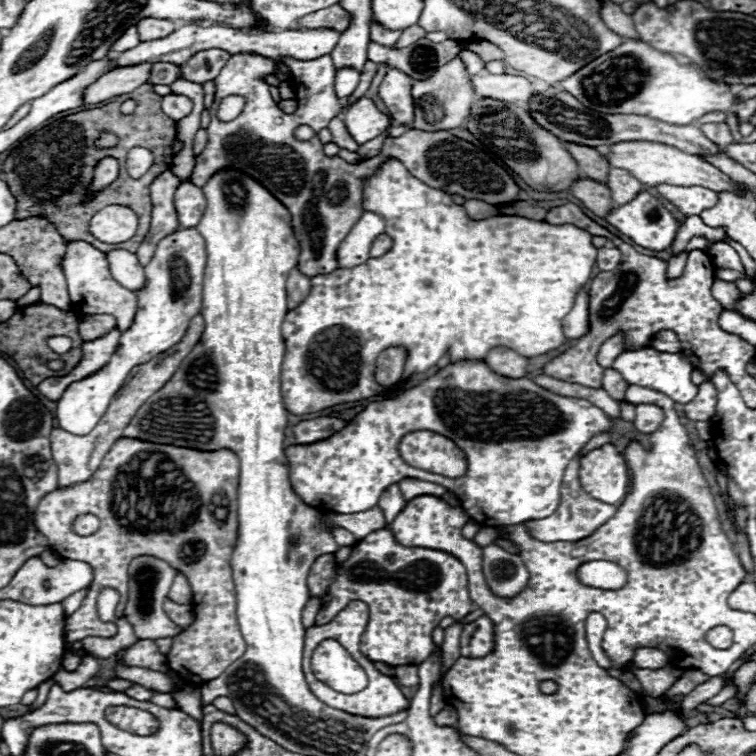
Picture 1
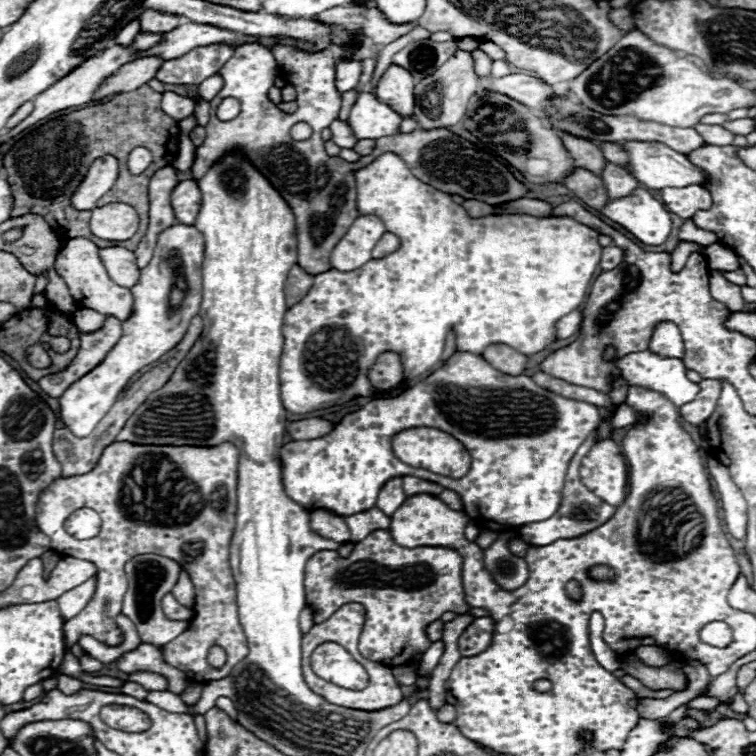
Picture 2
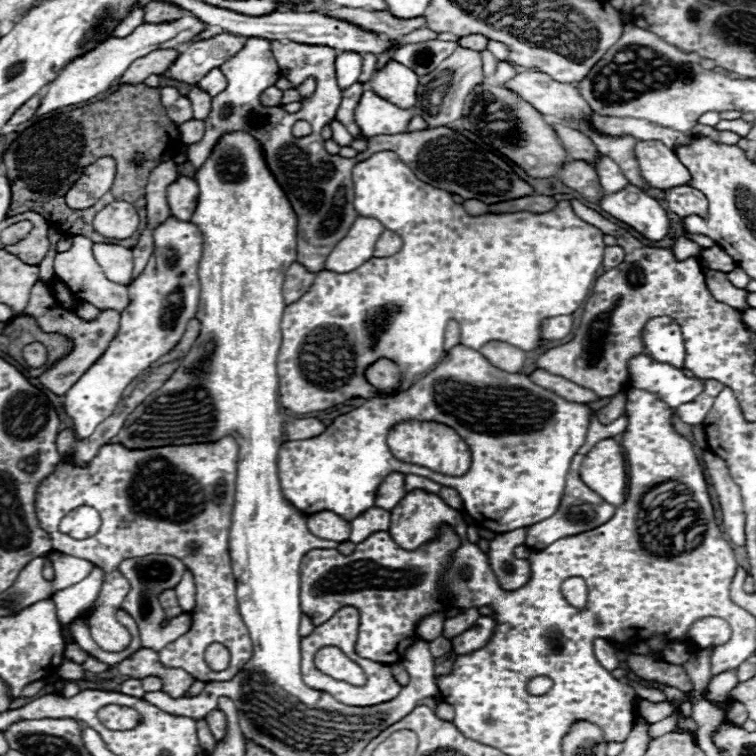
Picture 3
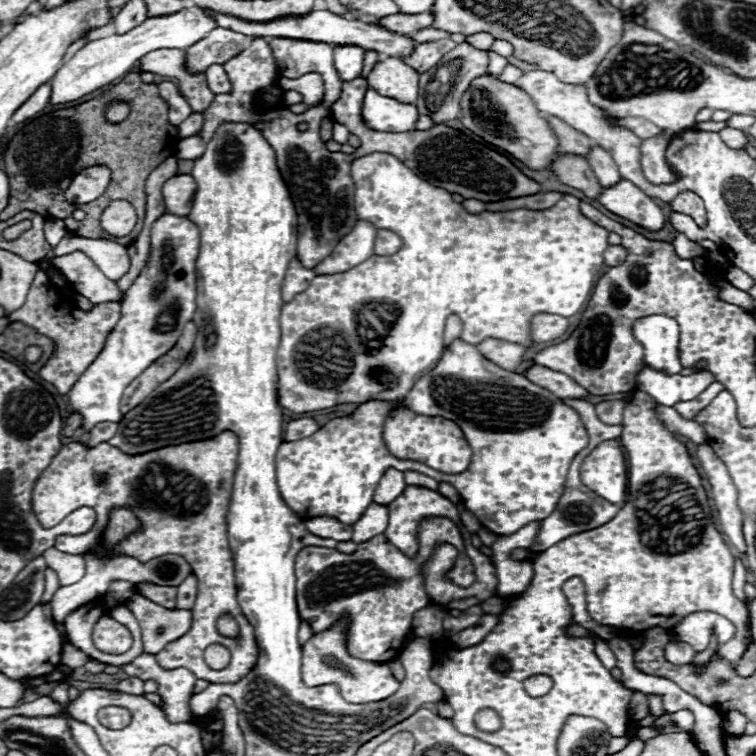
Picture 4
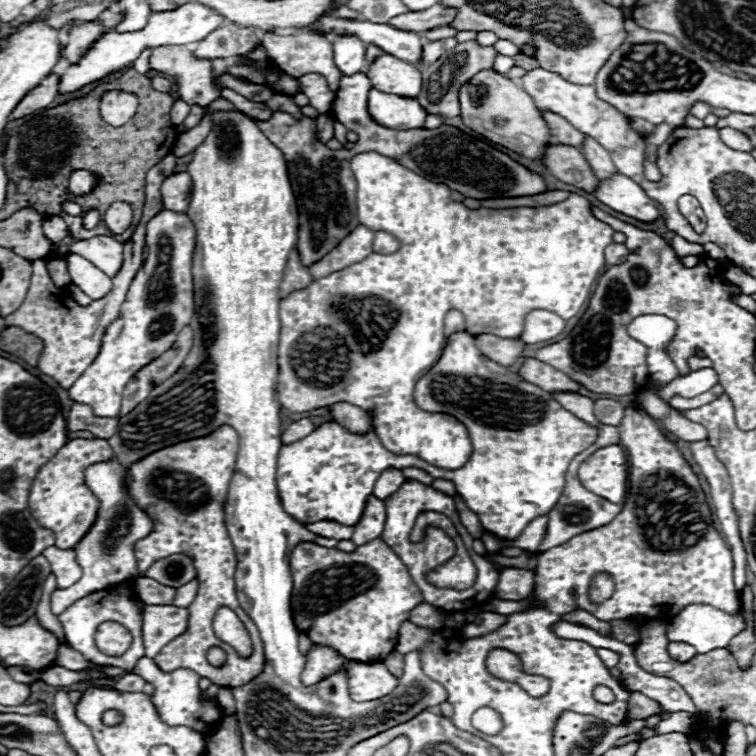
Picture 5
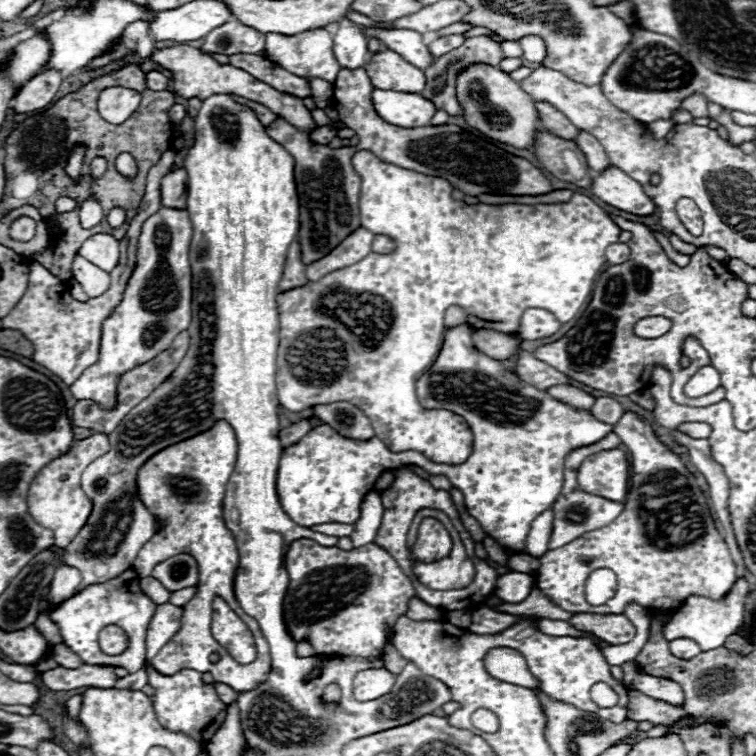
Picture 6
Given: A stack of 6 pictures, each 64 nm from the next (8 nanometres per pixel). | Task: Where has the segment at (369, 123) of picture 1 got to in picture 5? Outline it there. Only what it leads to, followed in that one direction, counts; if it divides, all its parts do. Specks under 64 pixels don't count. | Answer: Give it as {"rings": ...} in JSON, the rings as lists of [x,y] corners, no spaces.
{"rings":[[[372,88],[368,94],[368,110],[378,124],[396,130],[422,128],[428,116],[428,112],[424,112],[424,108],[416,98],[404,98],[380,92],[376,88]]]}

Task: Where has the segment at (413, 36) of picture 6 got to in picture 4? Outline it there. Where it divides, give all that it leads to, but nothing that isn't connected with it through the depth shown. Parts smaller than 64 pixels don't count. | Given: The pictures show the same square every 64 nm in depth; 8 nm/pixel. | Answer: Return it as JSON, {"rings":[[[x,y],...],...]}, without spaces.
{"rings":[[[318,10],[312,12],[304,18],[284,18],[284,20],[276,20],[276,22],[268,22],[268,24],[256,24],[256,22],[244,22],[238,18],[230,18],[224,14],[214,14],[216,22],[220,28],[230,28],[248,36],[262,36],[262,38],[304,38],[304,40],[314,40],[314,42],[328,42],[328,44],[356,44],[362,46],[364,50],[376,50],[380,54],[386,56],[396,56],[396,58],[404,58],[410,56],[414,52],[416,42],[410,36],[396,36],[396,32],[384,32],[384,28],[376,28],[376,24],[368,24],[364,20],[348,20],[344,16],[336,16],[328,10]]]}

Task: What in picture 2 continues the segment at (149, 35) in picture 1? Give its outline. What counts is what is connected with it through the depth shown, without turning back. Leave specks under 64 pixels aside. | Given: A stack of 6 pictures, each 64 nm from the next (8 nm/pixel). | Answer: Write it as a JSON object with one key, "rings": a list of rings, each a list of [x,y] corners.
{"rings":[[[144,10],[140,16],[140,30],[144,32],[170,32],[184,22],[182,16],[164,14],[158,10]]]}

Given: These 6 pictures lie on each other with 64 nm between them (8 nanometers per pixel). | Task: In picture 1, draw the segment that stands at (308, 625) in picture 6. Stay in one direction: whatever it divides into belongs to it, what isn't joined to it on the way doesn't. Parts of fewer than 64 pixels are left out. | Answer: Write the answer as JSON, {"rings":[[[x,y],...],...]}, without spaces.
{"rings":[[[388,528],[376,530],[376,532],[368,534],[366,538],[362,538],[360,542],[356,542],[352,548],[352,556],[346,562],[342,562],[342,568],[336,572],[334,582],[330,582],[332,562],[338,562],[338,560],[334,560],[334,554],[324,554],[324,556],[318,556],[310,568],[310,576],[308,576],[310,596],[320,596],[320,600],[322,600],[322,606],[316,614],[316,624],[330,622],[332,616],[336,616],[340,612],[340,608],[344,608],[352,600],[366,602],[370,608],[370,618],[368,618],[366,630],[362,634],[360,652],[372,662],[384,662],[390,666],[406,666],[406,664],[418,666],[436,648],[436,644],[432,642],[434,626],[438,626],[444,616],[462,620],[466,614],[470,614],[476,608],[468,596],[466,568],[464,568],[464,564],[460,564],[460,560],[456,560],[452,554],[440,552],[440,550],[402,546],[394,540],[394,536]]]}

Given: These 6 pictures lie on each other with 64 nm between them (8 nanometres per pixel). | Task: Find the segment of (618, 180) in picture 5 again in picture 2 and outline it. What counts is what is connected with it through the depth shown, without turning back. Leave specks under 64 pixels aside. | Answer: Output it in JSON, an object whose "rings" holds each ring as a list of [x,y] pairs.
{"rings":[[[636,188],[632,196],[622,200],[610,200],[602,208],[602,214],[650,246],[664,244],[672,230],[670,212],[644,188]]]}

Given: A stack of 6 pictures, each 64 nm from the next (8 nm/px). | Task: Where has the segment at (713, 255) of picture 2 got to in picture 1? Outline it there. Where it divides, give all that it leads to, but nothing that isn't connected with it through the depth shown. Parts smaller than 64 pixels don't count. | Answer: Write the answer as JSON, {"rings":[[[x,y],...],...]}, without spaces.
{"rings":[[[716,242],[716,244],[710,246],[706,252],[712,254],[712,262],[716,268],[724,267],[744,272],[742,262],[740,262],[740,258],[738,258],[738,252],[736,252],[732,246],[728,246],[726,242]]]}

